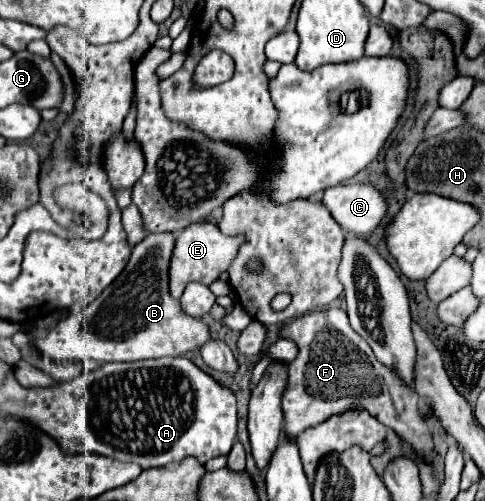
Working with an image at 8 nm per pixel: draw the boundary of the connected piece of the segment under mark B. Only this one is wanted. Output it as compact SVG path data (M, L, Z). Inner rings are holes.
M147 234L143 242L139 242L133 252L127 268L115 278L115 284L107 286L97 300L93 300L83 312L71 314L69 318L55 324L45 338L35 338L33 346L41 356L47 356L55 362L75 362L75 360L95 360L103 362L135 362L145 358L163 358L163 356L181 356L189 350L199 350L203 340L209 340L209 328L197 320L183 316L179 308L179 300L171 300L167 292L167 262L173 252L173 234Z

